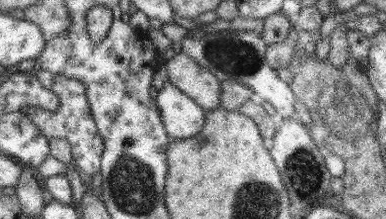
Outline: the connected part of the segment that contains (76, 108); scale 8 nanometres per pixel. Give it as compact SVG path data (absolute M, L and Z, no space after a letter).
M38 68L33 73L35 73L38 81L44 87L52 90L58 96L59 108L55 111L50 111L37 108L37 106L28 106L22 112L29 116L29 119L35 123L35 126L39 127L39 130L47 138L66 138L70 142L75 166L90 176L99 174L104 144L93 120L84 84L78 80L67 79L64 76Z

